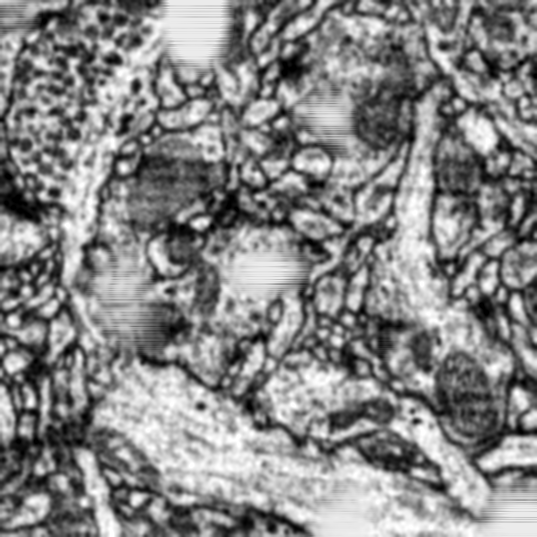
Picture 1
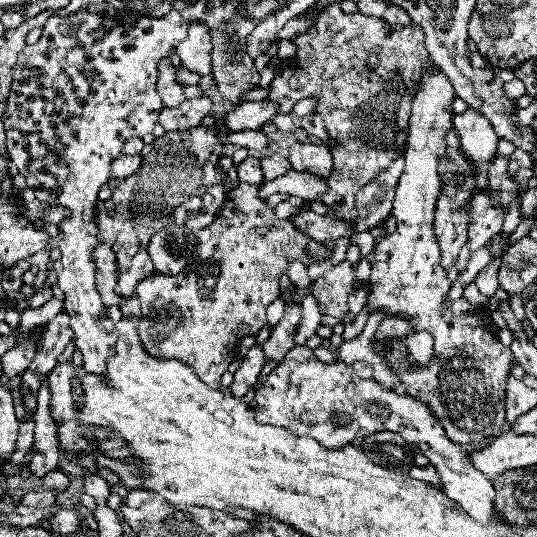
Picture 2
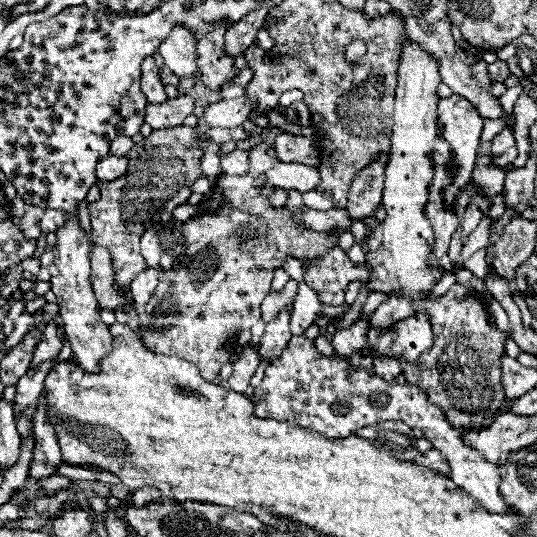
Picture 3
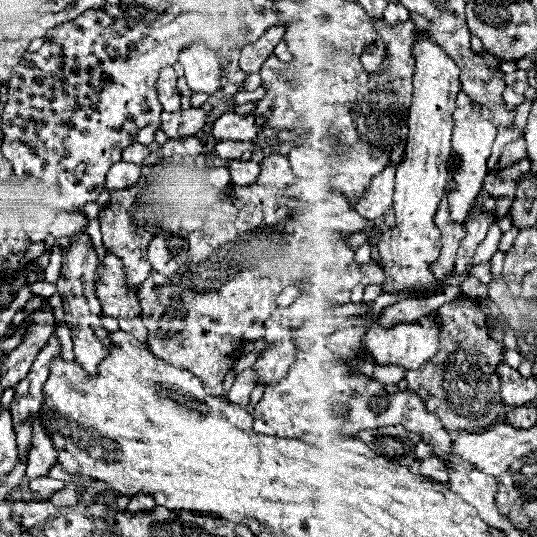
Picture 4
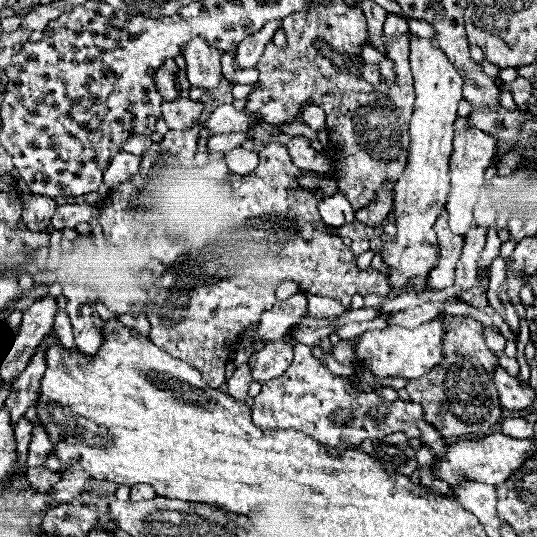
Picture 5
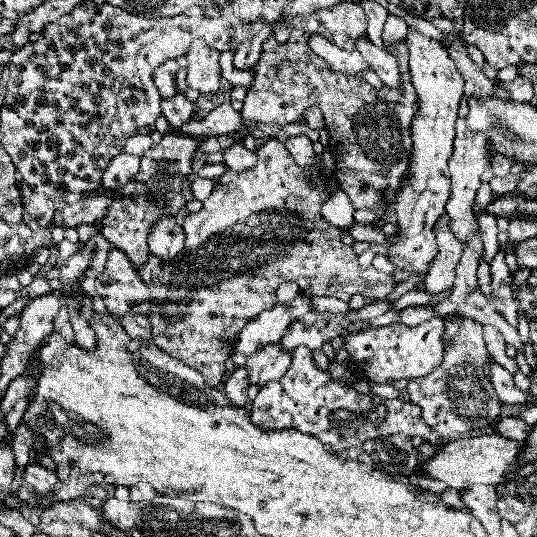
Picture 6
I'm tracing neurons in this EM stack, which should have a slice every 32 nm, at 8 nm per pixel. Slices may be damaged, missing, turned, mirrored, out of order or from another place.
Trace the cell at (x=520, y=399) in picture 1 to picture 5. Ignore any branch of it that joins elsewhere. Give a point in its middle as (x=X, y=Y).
(x=512, y=397)

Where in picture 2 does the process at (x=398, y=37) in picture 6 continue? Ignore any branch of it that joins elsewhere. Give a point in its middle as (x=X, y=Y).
(x=394, y=17)

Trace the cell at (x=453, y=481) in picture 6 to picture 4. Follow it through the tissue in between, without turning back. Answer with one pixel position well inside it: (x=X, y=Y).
(x=492, y=453)

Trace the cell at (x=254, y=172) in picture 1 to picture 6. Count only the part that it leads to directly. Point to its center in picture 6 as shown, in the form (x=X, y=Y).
(x=238, y=157)

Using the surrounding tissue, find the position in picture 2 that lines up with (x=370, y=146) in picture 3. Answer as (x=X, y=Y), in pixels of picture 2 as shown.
(x=383, y=158)

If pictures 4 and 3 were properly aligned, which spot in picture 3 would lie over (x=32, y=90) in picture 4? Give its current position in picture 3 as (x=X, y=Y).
(x=16, y=88)

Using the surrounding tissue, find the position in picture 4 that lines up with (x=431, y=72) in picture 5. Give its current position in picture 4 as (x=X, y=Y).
(x=431, y=64)

